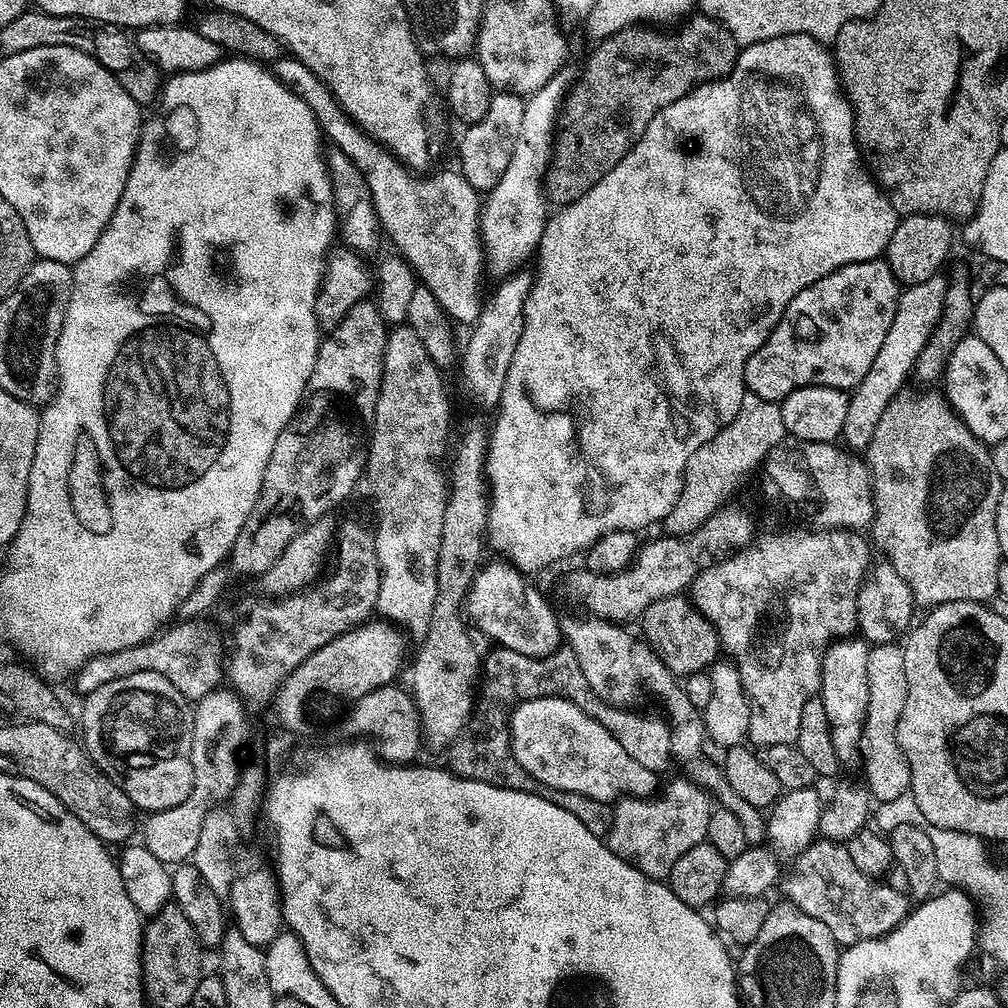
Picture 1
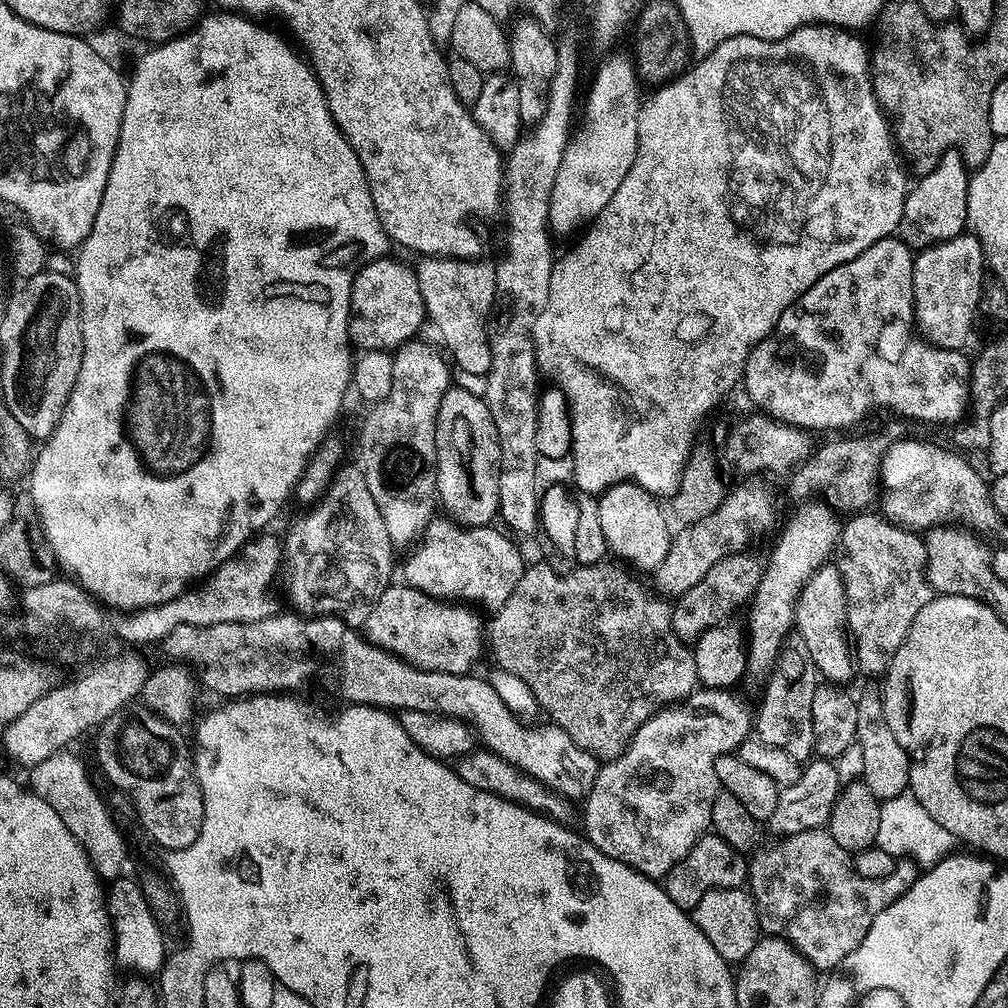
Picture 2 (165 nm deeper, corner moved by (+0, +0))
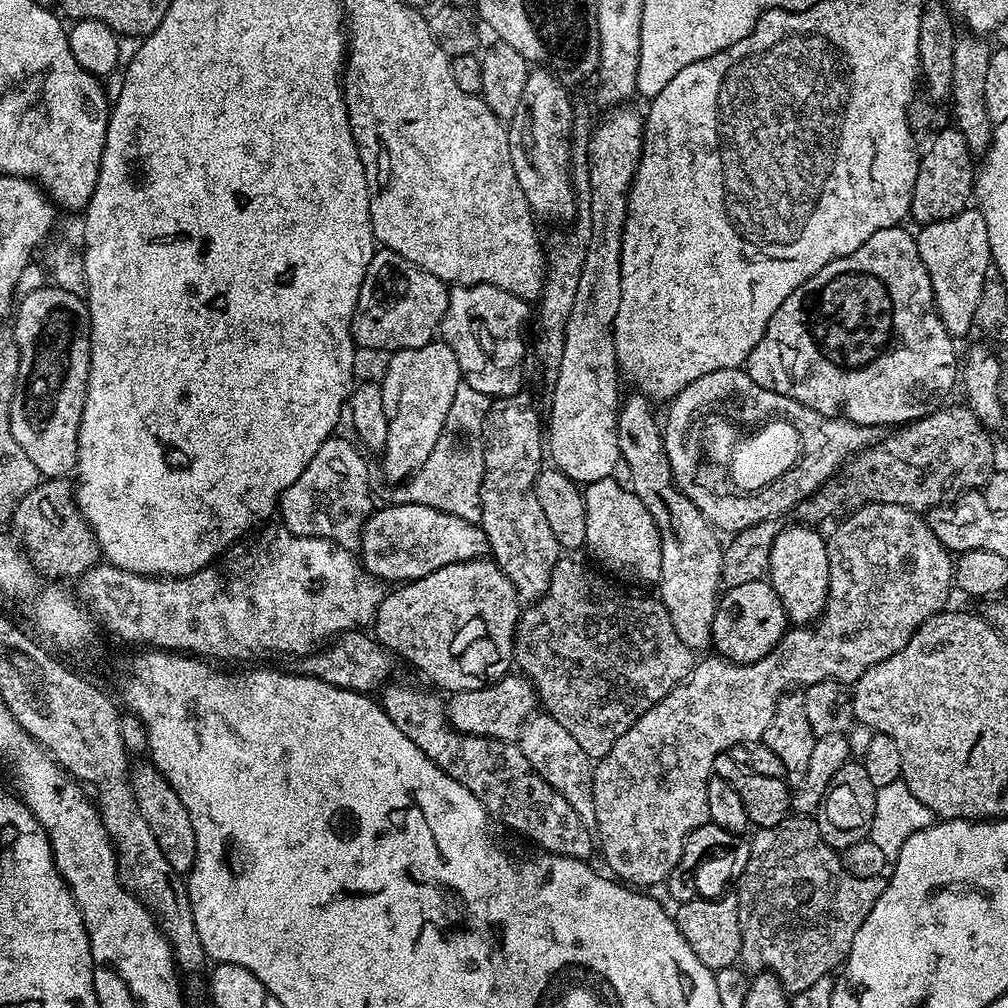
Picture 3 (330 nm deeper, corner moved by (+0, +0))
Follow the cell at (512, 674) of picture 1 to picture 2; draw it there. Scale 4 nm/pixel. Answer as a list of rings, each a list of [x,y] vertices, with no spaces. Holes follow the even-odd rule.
[[[548,562],[536,564],[533,568],[532,565],[525,567],[514,594],[510,594],[510,598],[506,598],[506,602],[502,607],[495,609],[493,616],[496,617],[489,624],[487,621],[486,640],[487,643],[488,640],[492,643],[492,652],[496,655],[496,658],[494,658],[495,663],[512,674],[516,674],[518,678],[522,678],[522,681],[526,682],[526,685],[533,692],[537,705],[558,706],[558,710],[562,710],[564,704],[572,704],[572,708],[574,708],[574,704],[626,704],[630,710],[640,710],[640,718],[642,718],[654,706],[661,710],[679,704],[681,700],[692,695],[697,687],[696,667],[692,657],[693,649],[681,640],[675,630],[672,629],[672,604],[667,599],[661,598],[651,591],[648,593],[646,589],[640,588],[639,582],[631,576],[630,573],[632,572],[627,567],[616,562],[613,562],[614,564],[608,563],[601,562],[576,566],[571,571],[565,571],[563,574],[553,569]]]

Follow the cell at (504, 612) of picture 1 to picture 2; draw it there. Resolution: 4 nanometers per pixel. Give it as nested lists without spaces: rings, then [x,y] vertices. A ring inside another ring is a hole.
[[[433,518],[424,529],[418,547],[420,549],[404,564],[403,583],[409,588],[416,588],[427,596],[435,596],[437,600],[445,602],[467,602],[472,606],[481,604],[489,610],[498,609],[504,605],[506,598],[510,598],[510,594],[514,594],[526,567],[526,561],[512,545],[511,538],[503,536],[496,526],[469,528],[447,518]]]

